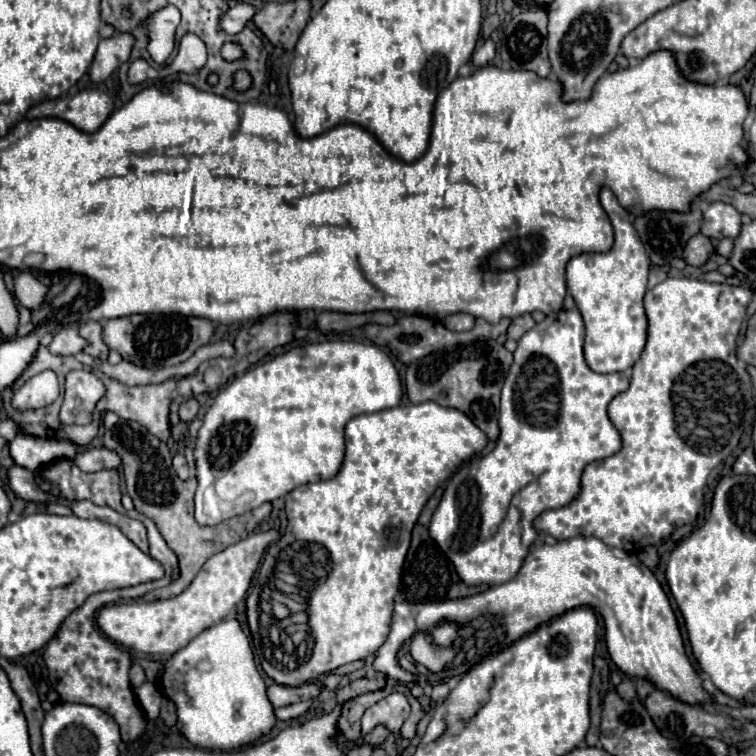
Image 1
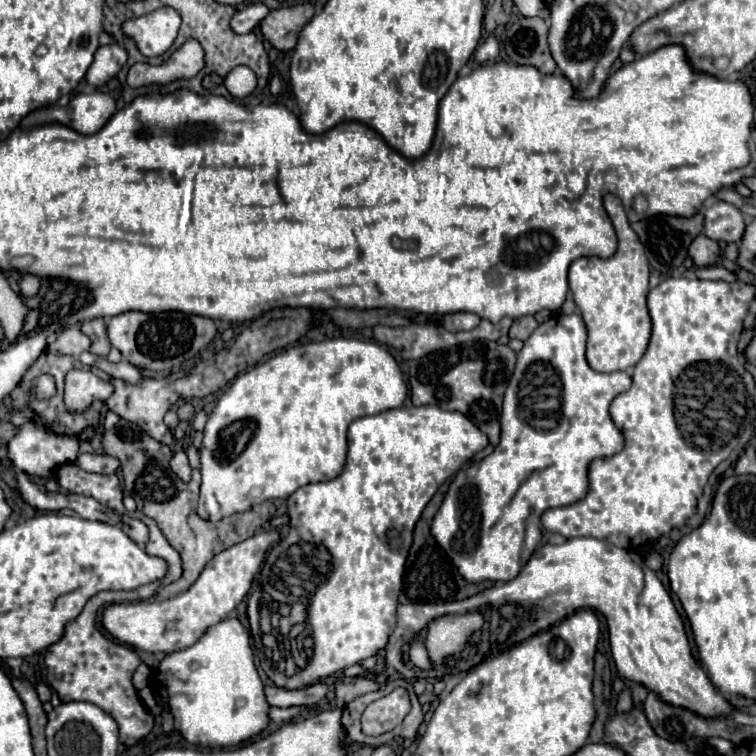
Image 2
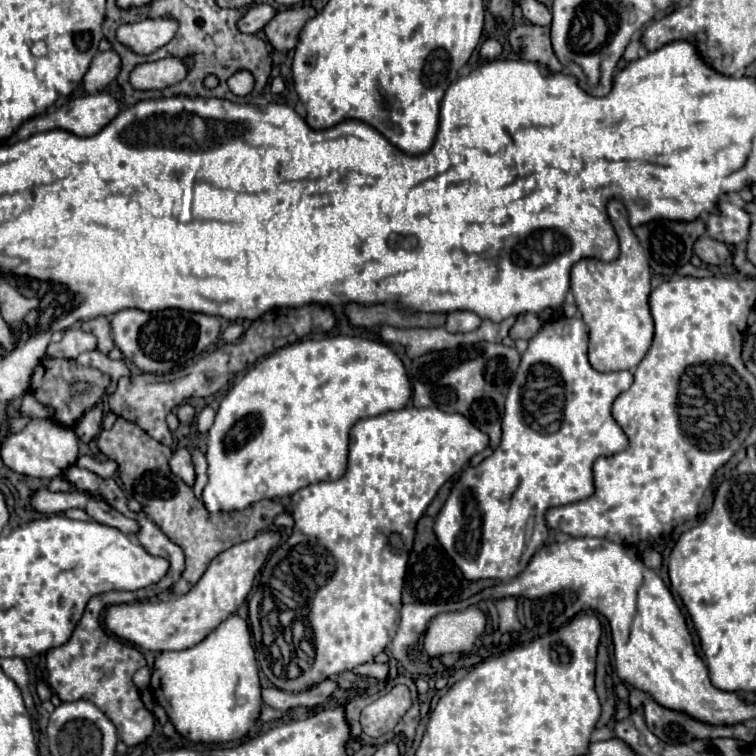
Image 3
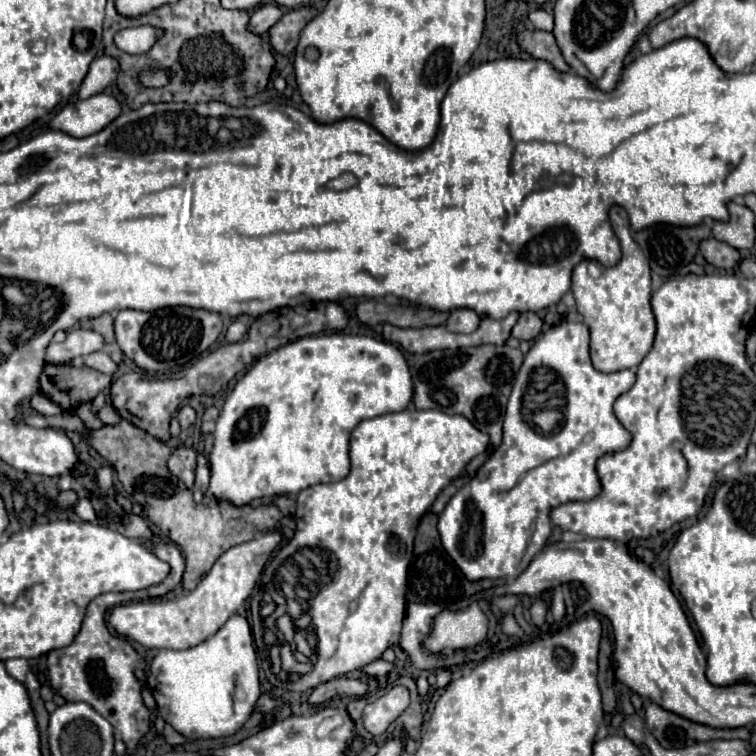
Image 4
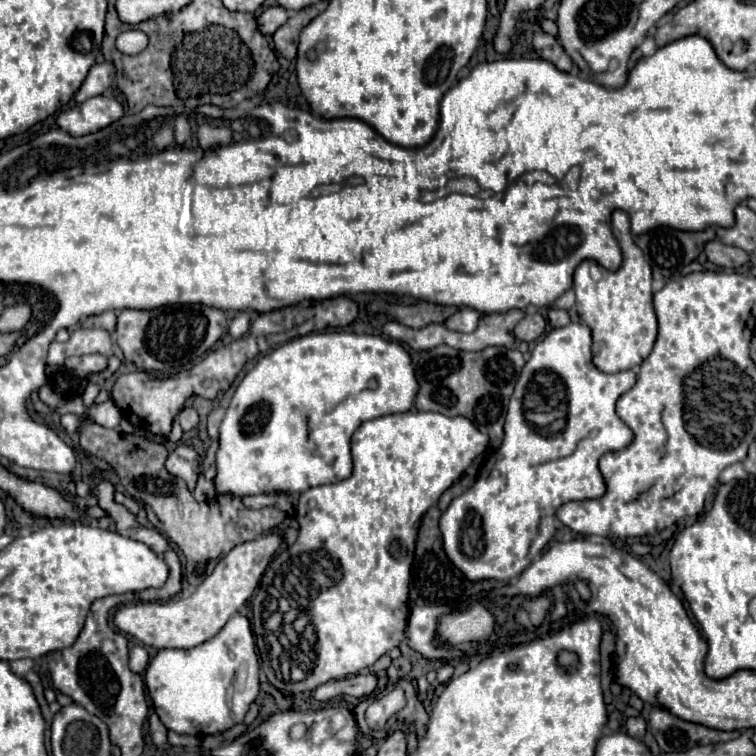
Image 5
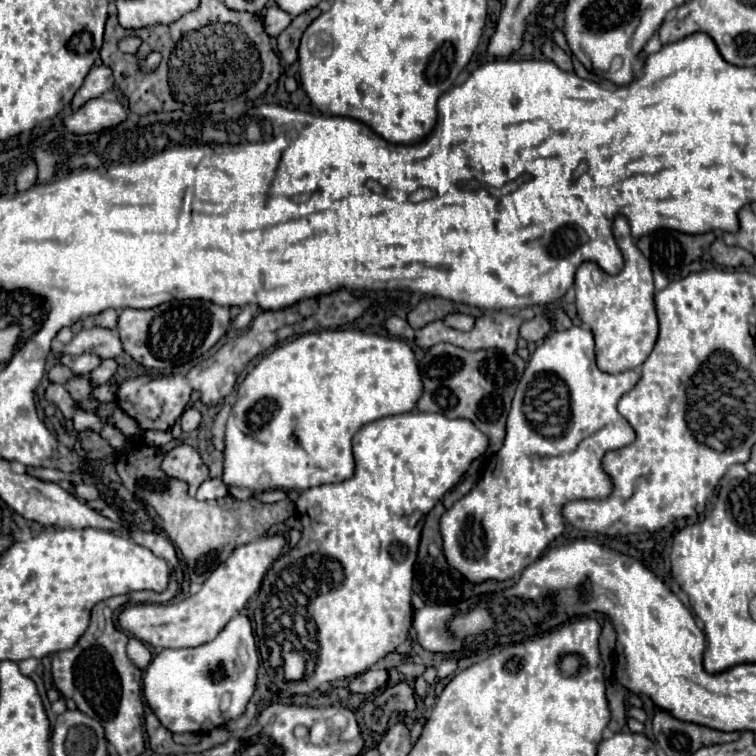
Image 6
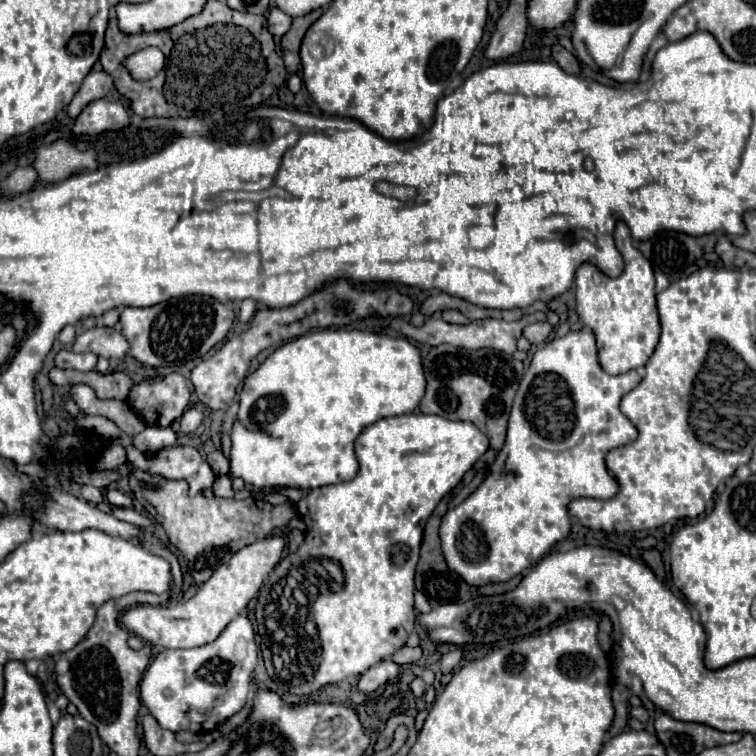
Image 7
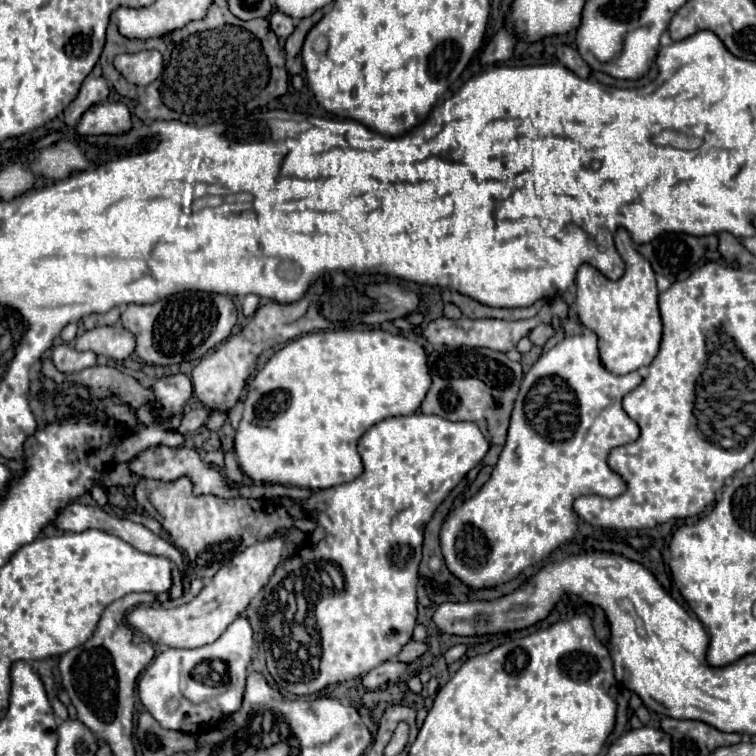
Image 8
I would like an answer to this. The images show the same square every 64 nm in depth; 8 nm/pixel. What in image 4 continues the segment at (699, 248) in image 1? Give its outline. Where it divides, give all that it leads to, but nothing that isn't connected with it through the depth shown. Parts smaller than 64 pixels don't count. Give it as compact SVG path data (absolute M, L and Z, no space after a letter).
M706 238L700 242L700 254L704 256L704 260L712 266L718 268L734 268L740 262L740 252L724 242L718 242L716 238Z

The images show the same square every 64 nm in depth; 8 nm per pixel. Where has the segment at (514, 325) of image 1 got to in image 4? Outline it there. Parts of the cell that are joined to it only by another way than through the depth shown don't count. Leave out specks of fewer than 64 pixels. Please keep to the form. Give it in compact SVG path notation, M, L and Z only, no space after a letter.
M522 312L516 326L512 328L512 336L518 340L534 340L542 332L542 320L536 312Z

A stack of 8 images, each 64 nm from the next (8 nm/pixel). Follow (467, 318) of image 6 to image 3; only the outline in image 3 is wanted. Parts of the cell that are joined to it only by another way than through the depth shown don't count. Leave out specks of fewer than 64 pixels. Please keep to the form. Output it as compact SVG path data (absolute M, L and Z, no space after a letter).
M450 312L446 318L448 332L472 332L480 326L480 318L474 312Z

